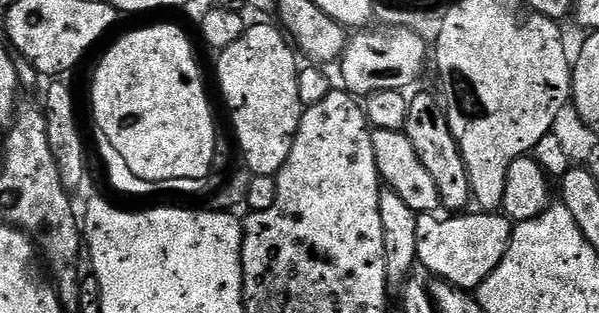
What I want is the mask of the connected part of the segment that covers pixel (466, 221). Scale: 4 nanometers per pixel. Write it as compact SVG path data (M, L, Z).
M421 212L417 215L419 224L418 263L434 279L448 282L461 290L476 291L507 252L511 244L514 223L504 218L501 212Z

